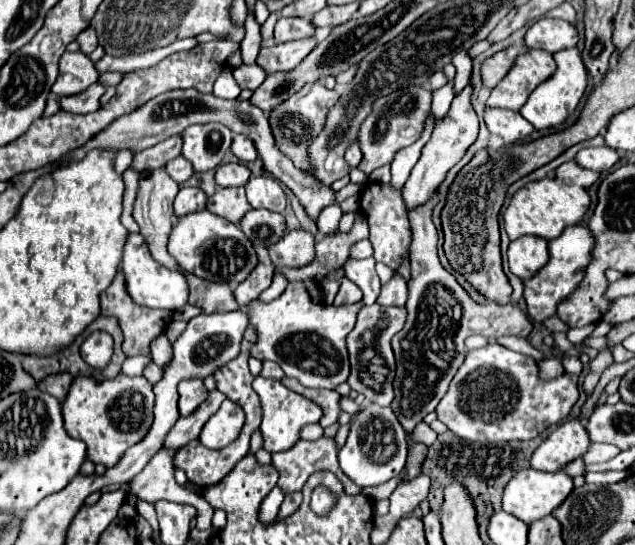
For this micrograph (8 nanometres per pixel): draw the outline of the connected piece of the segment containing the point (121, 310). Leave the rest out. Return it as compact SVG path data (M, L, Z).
M121 272L115 276L113 284L101 294L101 316L115 316L119 320L119 328L123 332L123 352L127 356L149 354L149 344L161 332L165 332L165 328L173 320L173 312L169 312L169 310L153 310L153 308L143 308L139 304L133 304L131 296L125 292L125 284L123 284Z

